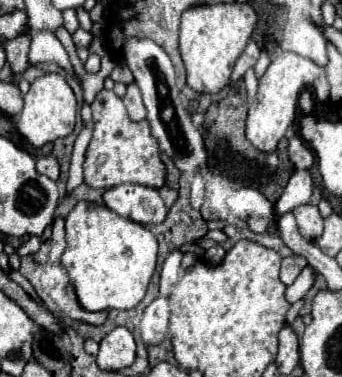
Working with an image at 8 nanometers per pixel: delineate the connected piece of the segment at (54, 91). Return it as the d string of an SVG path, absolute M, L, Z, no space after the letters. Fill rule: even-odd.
M46 73L38 77L30 91L24 95L24 109L16 121L16 128L34 148L40 148L44 143L50 143L54 139L68 137L74 129L76 121L76 95L66 83L66 79L60 73Z

